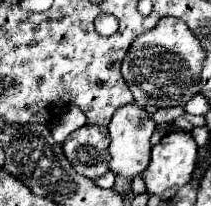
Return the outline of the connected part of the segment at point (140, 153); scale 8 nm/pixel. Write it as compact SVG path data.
M132 103L132 105L120 107L114 113L114 117L112 117L110 125L108 125L108 131L110 131L110 139L112 139L112 143L108 147L110 157L112 157L110 163L108 163L110 171L114 171L120 177L134 179L150 163L150 149L152 149L150 147L150 137L156 131L156 123L152 121L152 117L150 117L150 113L146 109L142 109L136 103Z

